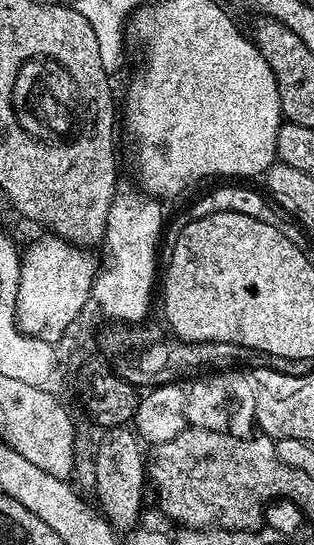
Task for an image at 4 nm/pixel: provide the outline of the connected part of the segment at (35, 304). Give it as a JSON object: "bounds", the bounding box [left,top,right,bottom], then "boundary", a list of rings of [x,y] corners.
{"bounds":[16,236,98,344],"boundary":[[[44,236],[40,238],[28,251],[24,250],[20,259],[20,279],[18,280],[18,300],[16,301],[16,322],[23,334],[36,336],[39,340],[46,340],[53,344],[59,343],[63,334],[71,331],[78,312],[82,312],[82,304],[92,291],[92,282],[98,273],[98,262],[91,258],[89,251],[77,248],[62,238]]]}

